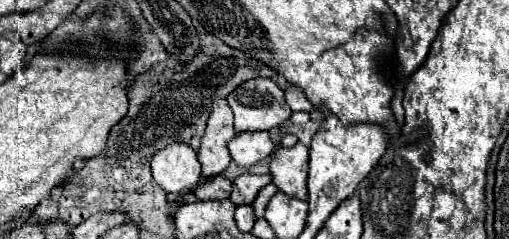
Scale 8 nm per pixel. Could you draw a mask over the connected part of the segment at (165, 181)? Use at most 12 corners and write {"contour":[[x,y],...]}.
{"contour":[[173,142],[151,158],[153,180],[171,194],[201,178],[197,152]]}

